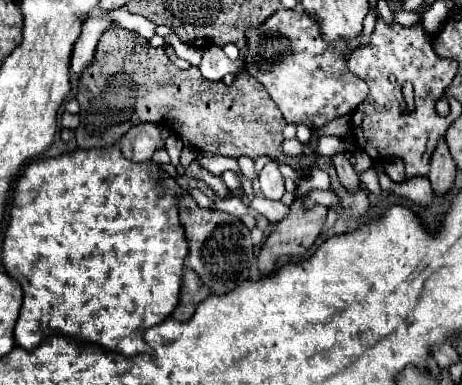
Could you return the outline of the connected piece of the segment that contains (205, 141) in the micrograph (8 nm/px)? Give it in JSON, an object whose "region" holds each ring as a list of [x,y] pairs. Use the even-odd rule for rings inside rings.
{"region":[[[123,28],[107,30],[97,44],[91,66],[87,66],[79,76],[77,100],[81,104],[81,124],[75,132],[77,148],[89,150],[115,146],[129,128],[147,120],[153,124],[173,126],[177,136],[185,136],[191,146],[201,152],[229,158],[249,156],[253,160],[269,156],[281,164],[291,166],[299,178],[309,176],[305,172],[317,166],[329,174],[331,190],[341,198],[341,206],[351,218],[359,218],[369,210],[371,204],[365,190],[355,194],[343,190],[331,158],[309,158],[305,154],[291,158],[281,150],[283,128],[287,122],[265,88],[253,76],[249,76],[249,72],[237,76],[231,86],[225,86],[223,82],[205,80],[199,68],[190,68],[191,72],[183,72],[187,69],[179,70],[165,54],[165,48],[151,48],[145,38],[139,38]]]}

